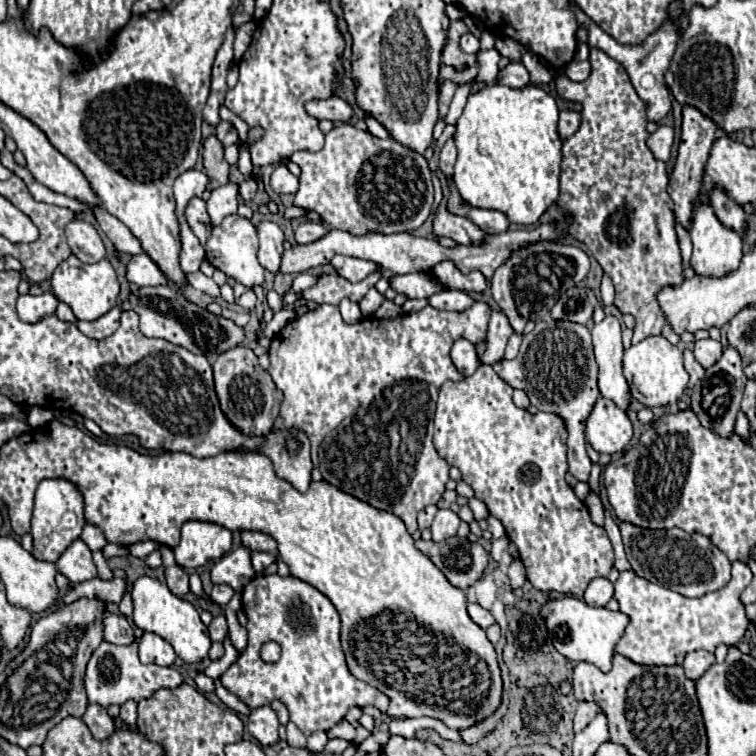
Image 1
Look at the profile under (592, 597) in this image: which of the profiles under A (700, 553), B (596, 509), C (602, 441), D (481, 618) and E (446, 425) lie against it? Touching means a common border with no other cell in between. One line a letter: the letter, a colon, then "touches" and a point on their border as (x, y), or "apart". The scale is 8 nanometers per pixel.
A: apart
B: apart
C: apart
D: apart
E: touches (589, 583)

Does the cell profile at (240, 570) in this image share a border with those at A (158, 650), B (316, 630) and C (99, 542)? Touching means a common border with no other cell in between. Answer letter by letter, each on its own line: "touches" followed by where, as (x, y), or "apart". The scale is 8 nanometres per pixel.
A: apart
B: touches (247, 582)
C: apart

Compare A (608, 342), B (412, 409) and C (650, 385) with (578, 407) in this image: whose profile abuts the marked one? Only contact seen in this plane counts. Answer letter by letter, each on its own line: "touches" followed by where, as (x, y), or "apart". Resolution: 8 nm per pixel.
A: touches (595, 361)
B: apart
C: apart

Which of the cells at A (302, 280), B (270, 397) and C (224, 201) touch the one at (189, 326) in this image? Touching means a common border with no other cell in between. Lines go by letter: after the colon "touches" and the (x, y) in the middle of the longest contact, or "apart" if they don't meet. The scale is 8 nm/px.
A: apart
B: touches (227, 350)
C: apart

